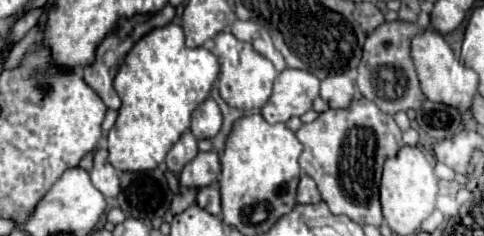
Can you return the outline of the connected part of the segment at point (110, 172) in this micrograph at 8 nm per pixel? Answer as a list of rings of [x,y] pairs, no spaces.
[[[96,148],[94,150],[94,168],[90,172],[90,178],[92,178],[92,184],[106,198],[118,196],[118,192],[120,192],[120,180],[118,180],[118,172],[108,162],[108,150],[106,148]]]

